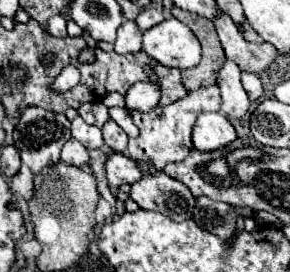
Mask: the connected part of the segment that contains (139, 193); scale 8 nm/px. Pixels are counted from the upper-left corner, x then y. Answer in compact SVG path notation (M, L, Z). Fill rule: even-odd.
M144 174L142 180L132 184L130 198L142 210L154 210L168 216L174 222L184 222L192 218L196 198L178 180L160 174Z

